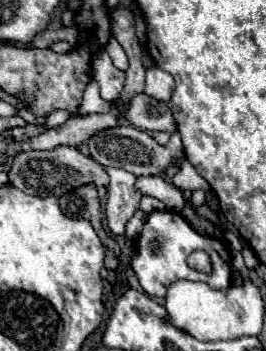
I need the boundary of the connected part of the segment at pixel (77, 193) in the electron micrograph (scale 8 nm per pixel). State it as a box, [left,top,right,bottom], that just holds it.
[60,184,120,270]

